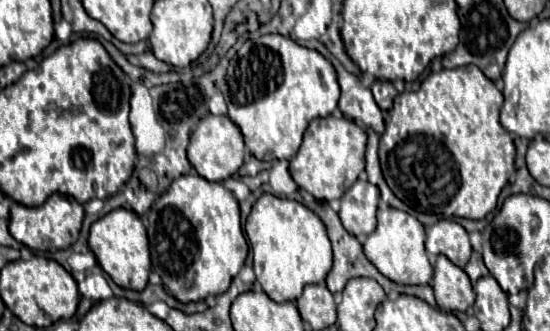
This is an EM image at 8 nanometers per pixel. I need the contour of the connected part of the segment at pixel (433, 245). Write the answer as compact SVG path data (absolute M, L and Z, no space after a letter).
M439 220L437 224L429 226L425 246L429 254L445 254L459 268L465 268L471 256L469 234L461 224L453 220Z

